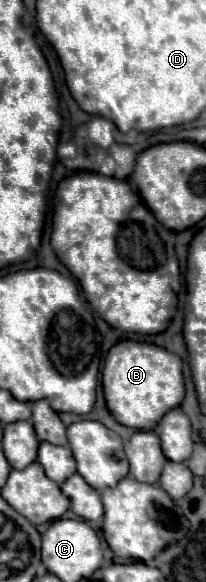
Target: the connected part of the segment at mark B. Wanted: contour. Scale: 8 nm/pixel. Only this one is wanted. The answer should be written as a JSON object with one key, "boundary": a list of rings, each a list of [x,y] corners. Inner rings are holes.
{"boundary":[[[130,339],[120,341],[106,355],[102,369],[102,389],[106,405],[118,423],[132,429],[150,431],[166,411],[178,407],[184,399],[182,361],[178,355],[156,345]]]}

